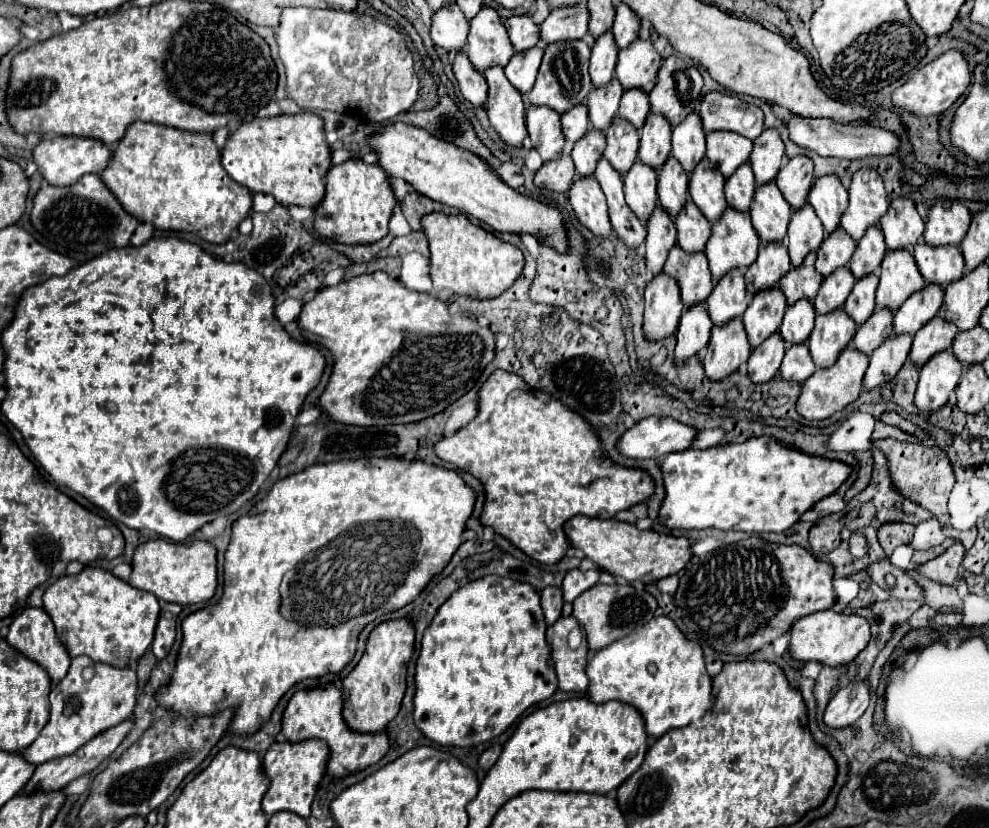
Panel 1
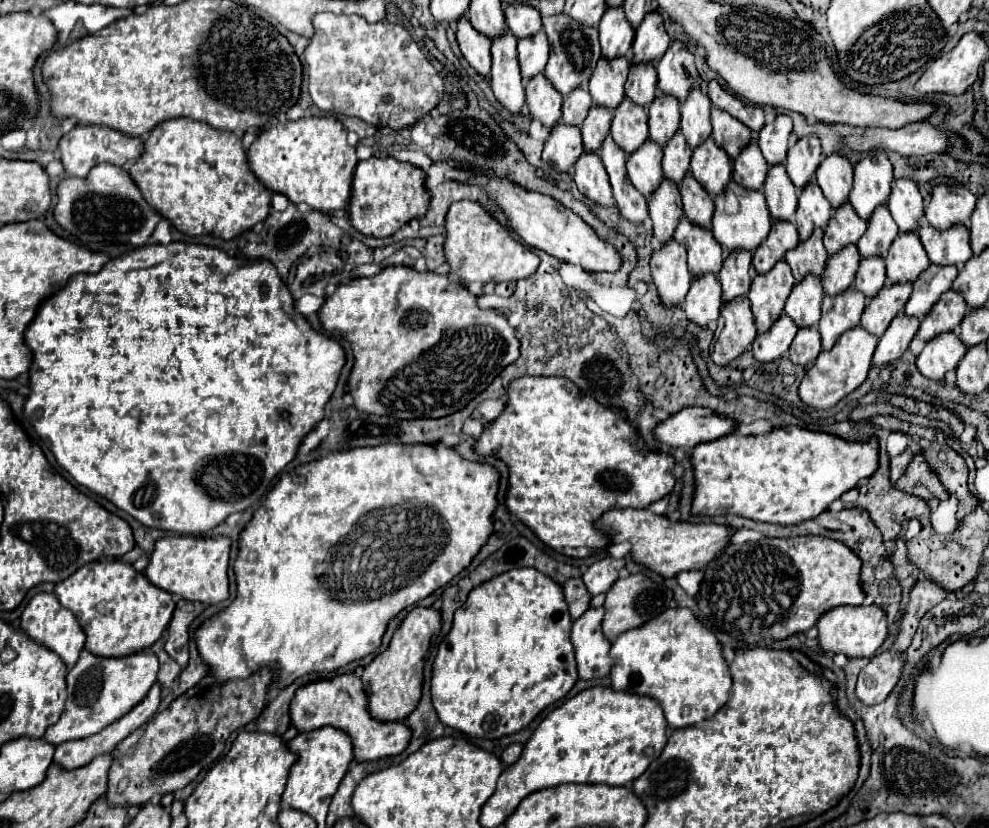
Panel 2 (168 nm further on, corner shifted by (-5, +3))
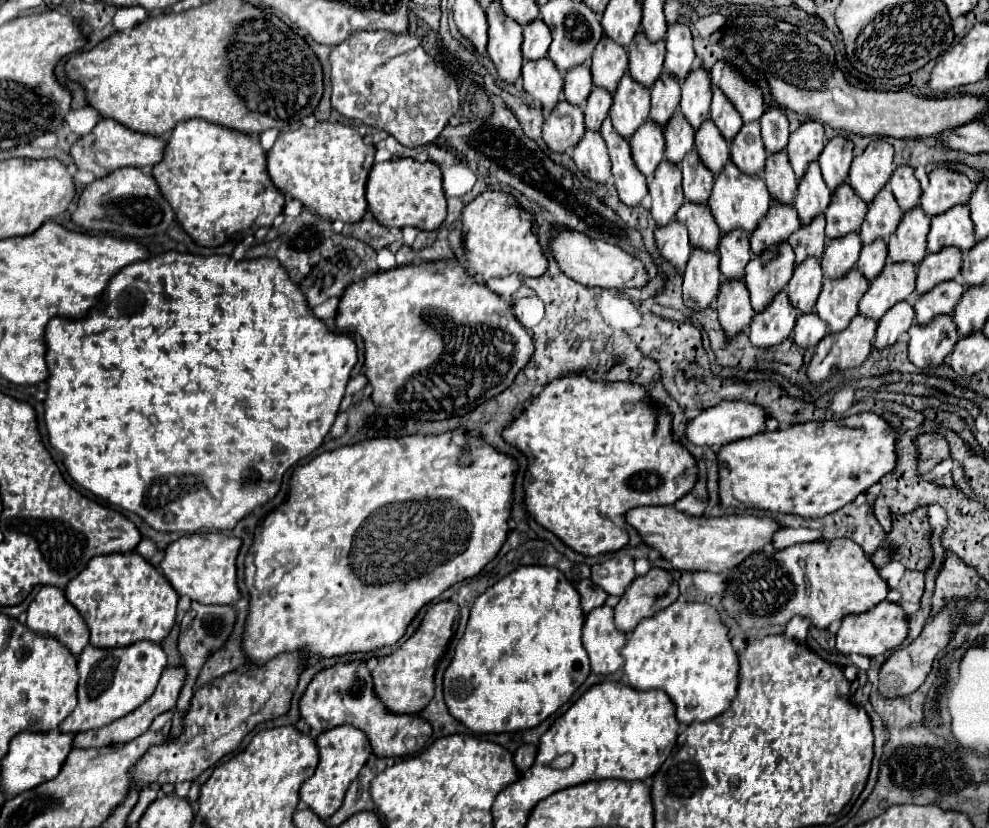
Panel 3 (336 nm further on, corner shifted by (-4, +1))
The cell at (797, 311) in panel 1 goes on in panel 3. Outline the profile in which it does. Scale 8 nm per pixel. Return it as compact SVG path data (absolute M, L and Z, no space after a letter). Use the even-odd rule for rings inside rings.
M810 256L794 266L794 274L788 282L786 292L790 296L790 302L798 308L800 314L810 314L814 312L814 304L818 300L820 290L822 290L820 260Z

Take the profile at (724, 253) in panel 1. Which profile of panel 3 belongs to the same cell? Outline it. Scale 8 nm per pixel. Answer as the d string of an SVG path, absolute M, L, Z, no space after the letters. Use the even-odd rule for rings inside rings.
M728 162L714 180L714 188L712 188L712 196L710 196L708 204L724 234L734 228L744 228L746 232L752 232L758 226L760 218L766 216L766 212L768 212L770 194L760 176L748 176L738 166Z

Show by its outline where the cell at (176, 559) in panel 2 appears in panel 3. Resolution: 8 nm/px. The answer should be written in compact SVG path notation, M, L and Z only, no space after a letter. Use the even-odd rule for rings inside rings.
M222 532L184 536L166 548L160 568L180 596L188 596L200 604L236 604L240 600L236 584L236 556L240 546L240 538Z

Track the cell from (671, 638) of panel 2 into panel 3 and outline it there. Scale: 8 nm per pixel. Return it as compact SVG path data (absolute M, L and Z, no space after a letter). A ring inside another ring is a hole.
M676 600L668 608L656 612L652 618L642 620L630 634L628 642L622 648L622 656L626 660L624 672L630 680L630 686L636 690L662 688L676 704L676 718L684 724L706 722L718 714L722 714L736 696L738 688L738 654L732 648L728 638L728 628L722 624L720 614L714 606L702 602L684 602Z

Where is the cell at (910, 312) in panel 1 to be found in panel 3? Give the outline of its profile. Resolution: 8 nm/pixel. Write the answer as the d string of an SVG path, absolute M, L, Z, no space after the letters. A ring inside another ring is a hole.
M942 248L940 252L930 252L918 264L916 294L928 292L944 280L954 280L962 270L962 252L958 248Z

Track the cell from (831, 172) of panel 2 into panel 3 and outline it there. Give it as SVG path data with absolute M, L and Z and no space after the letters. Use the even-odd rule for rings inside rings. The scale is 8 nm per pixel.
M846 134L834 136L824 146L818 162L822 168L822 176L830 190L840 186L848 178L848 170L850 170L850 162L852 162L852 148L854 148L854 144L848 140Z

